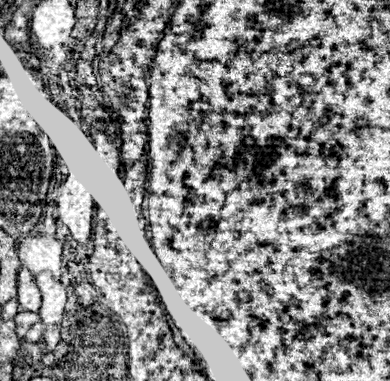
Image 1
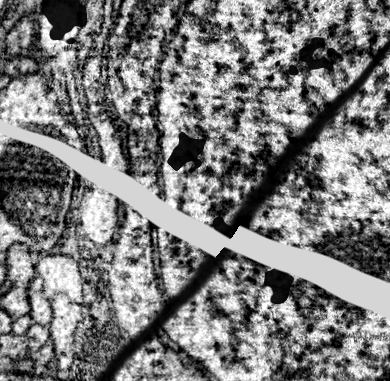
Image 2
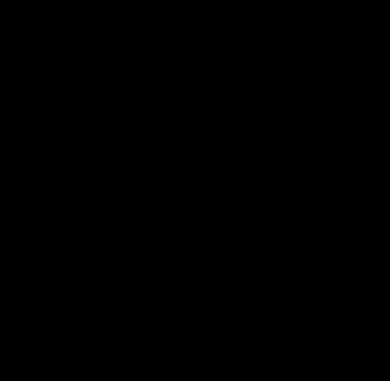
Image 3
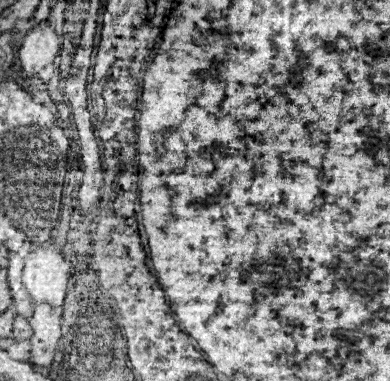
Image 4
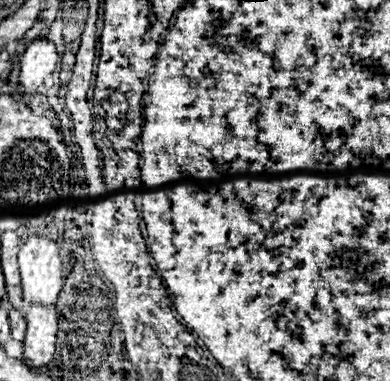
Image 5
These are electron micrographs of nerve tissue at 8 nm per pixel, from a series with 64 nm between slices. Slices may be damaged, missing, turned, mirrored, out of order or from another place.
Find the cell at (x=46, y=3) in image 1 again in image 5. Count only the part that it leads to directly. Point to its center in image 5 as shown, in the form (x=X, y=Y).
(x=39, y=61)

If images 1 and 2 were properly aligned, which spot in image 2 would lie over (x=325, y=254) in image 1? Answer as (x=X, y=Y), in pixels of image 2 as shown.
(x=314, y=238)

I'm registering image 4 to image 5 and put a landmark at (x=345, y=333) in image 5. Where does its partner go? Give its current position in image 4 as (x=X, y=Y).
(x=347, y=344)

